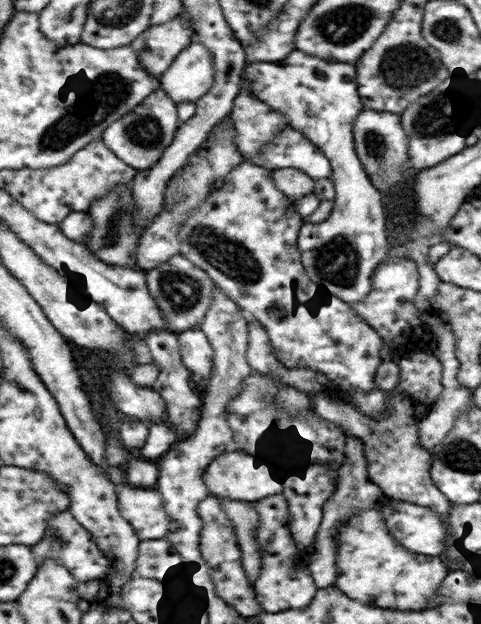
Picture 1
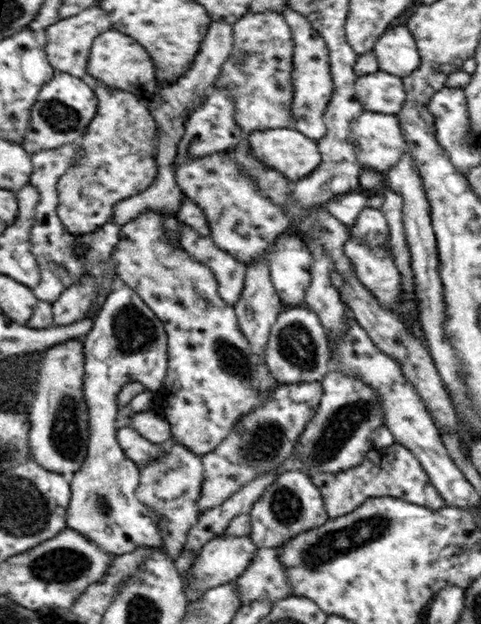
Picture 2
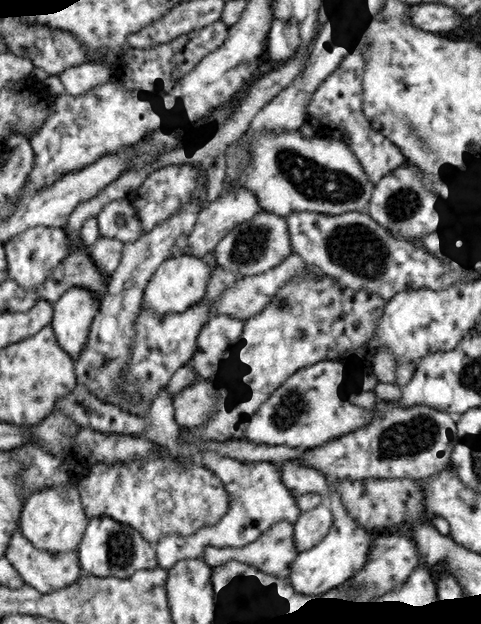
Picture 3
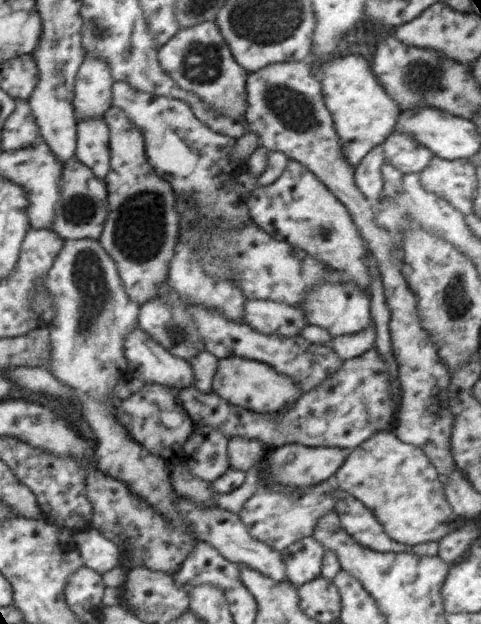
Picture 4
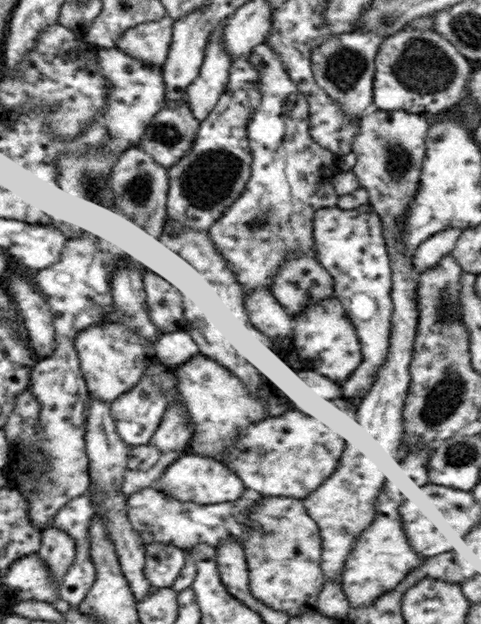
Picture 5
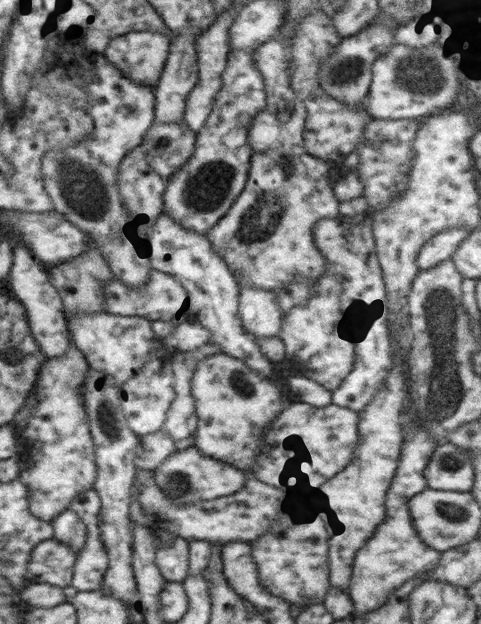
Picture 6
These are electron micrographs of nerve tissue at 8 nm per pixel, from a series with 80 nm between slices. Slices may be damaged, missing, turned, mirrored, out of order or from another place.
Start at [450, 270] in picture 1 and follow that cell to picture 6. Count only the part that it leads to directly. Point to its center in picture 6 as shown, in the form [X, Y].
[477, 257]

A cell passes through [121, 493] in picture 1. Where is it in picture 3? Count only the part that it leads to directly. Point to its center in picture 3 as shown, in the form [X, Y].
[31, 255]

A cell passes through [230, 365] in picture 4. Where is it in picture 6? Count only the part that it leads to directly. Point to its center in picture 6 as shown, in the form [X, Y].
[235, 406]

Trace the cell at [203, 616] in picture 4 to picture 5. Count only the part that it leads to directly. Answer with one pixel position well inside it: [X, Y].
[57, 550]

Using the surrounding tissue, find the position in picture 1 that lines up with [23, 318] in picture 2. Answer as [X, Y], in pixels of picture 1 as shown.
[450, 254]

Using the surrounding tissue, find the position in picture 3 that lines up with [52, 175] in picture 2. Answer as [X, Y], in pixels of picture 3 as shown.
[180, 537]

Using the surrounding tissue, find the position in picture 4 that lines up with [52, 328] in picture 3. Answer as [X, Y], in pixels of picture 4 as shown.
[333, 477]

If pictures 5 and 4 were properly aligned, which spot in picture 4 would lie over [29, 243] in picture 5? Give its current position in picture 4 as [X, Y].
[25, 349]

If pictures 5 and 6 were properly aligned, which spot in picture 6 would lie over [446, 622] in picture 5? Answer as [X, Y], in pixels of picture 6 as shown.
[449, 619]

